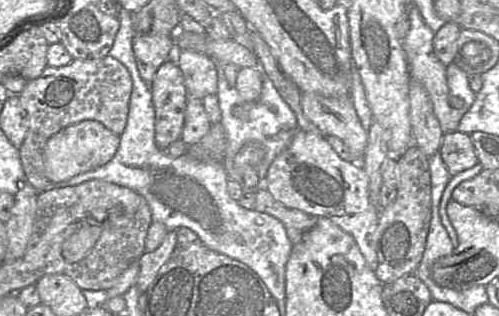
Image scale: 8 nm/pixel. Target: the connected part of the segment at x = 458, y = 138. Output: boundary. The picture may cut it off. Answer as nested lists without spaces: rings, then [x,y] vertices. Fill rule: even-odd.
[[[459,131],[443,134],[439,152],[450,176],[470,169],[478,163],[470,135]]]

